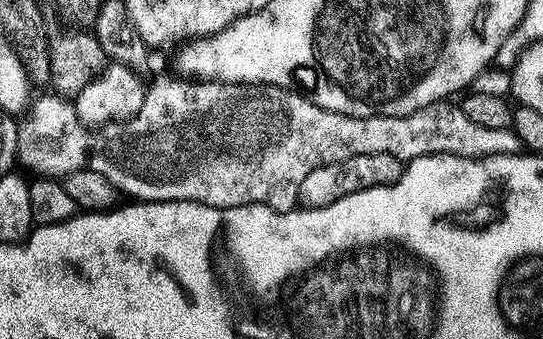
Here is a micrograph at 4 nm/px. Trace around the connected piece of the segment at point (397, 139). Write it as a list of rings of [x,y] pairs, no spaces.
[[[180,74],[175,75],[160,76],[153,84],[149,83],[144,94],[142,110],[135,112],[131,118],[101,124],[98,130],[81,120],[80,115],[76,113],[75,103],[71,99],[59,94],[51,94],[52,96],[37,95],[31,105],[31,112],[24,118],[26,120],[21,119],[18,124],[16,155],[19,163],[21,165],[24,163],[30,171],[36,172],[32,174],[40,178],[65,178],[74,171],[88,168],[90,171],[97,171],[98,174],[102,174],[113,189],[119,190],[121,188],[128,195],[125,197],[135,198],[137,201],[189,200],[215,208],[267,204],[276,212],[290,212],[297,207],[302,181],[310,175],[310,170],[318,170],[318,166],[342,162],[354,154],[394,154],[394,158],[405,162],[419,156],[437,156],[438,154],[454,154],[455,156],[465,156],[478,160],[481,156],[515,156],[522,148],[519,138],[511,128],[490,130],[487,126],[478,126],[478,122],[470,122],[470,118],[466,118],[466,114],[461,110],[459,103],[456,102],[431,104],[409,116],[347,116],[318,106],[313,100],[309,100],[307,95],[292,88],[279,88],[273,84],[228,84],[223,80],[201,80],[185,78]]]

